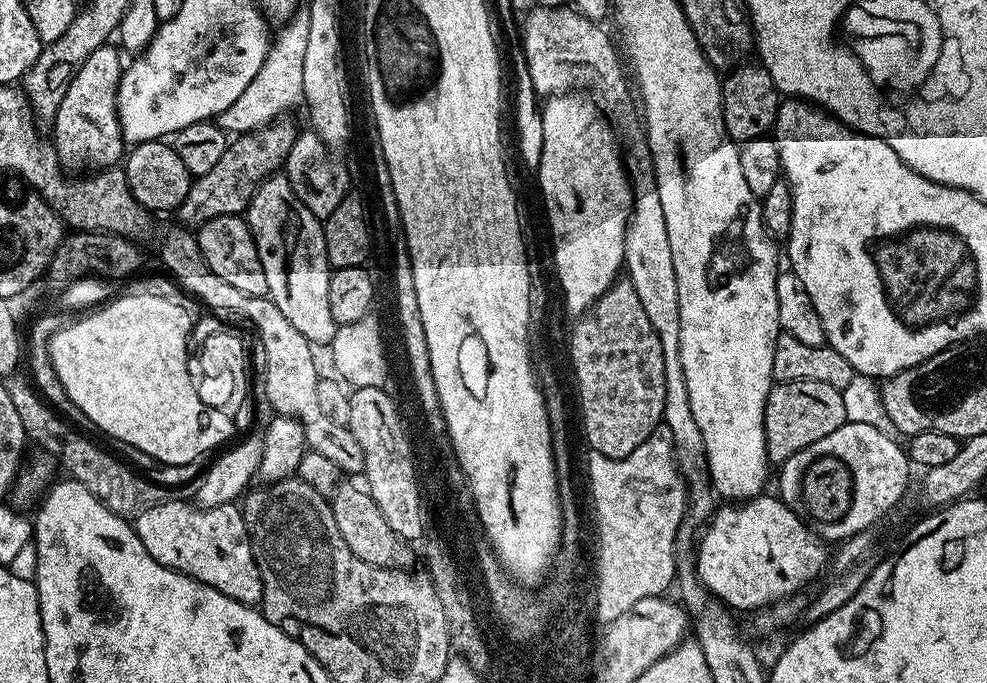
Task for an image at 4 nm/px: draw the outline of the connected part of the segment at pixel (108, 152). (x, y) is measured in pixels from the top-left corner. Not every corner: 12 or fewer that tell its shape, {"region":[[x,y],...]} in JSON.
{"region":[[121,49],[94,50],[54,121],[69,169],[119,165]]}

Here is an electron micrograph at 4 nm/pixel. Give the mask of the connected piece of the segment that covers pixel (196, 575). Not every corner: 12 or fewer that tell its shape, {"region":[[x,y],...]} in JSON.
{"region":[[172,499],[134,527],[154,562],[259,605],[235,503]]}

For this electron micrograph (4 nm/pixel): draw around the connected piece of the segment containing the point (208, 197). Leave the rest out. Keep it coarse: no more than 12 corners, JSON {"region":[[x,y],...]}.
{"region":[[288,118],[237,135],[193,179],[179,223],[247,213],[283,169],[298,128]]}

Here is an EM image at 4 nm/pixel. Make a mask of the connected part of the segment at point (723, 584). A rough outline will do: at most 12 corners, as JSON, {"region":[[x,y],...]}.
{"region":[[761,494],[717,507],[696,577],[745,614],[803,593],[829,545]]}

